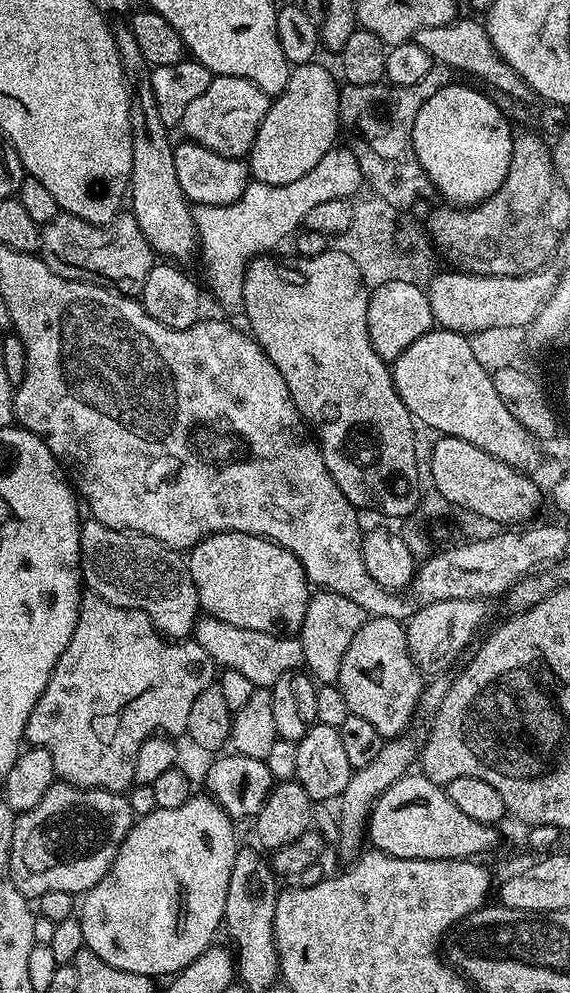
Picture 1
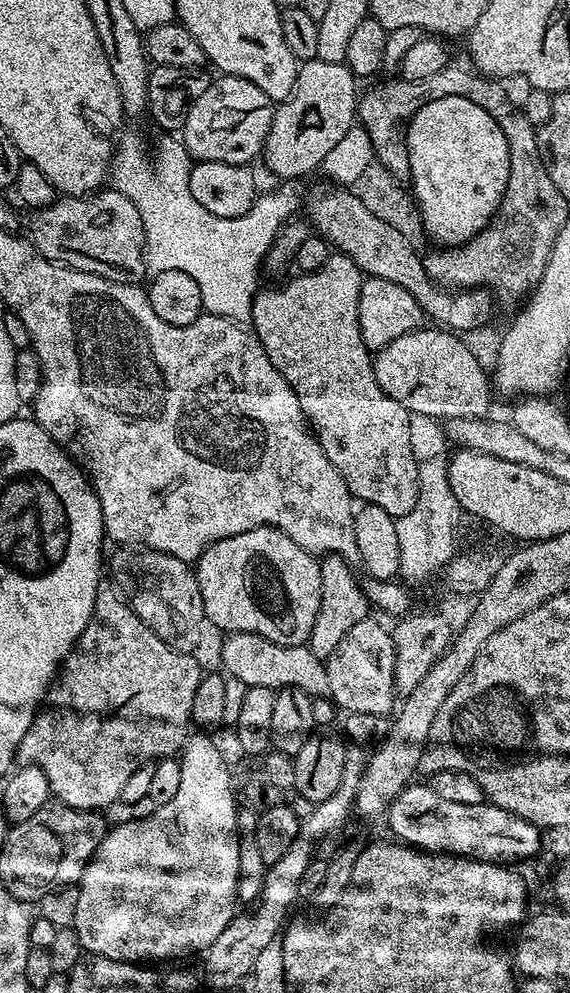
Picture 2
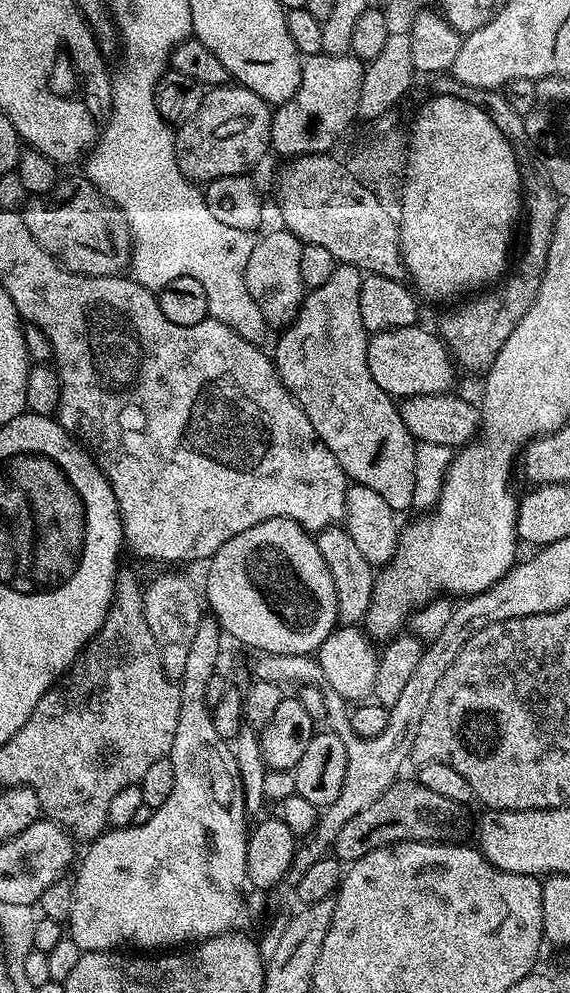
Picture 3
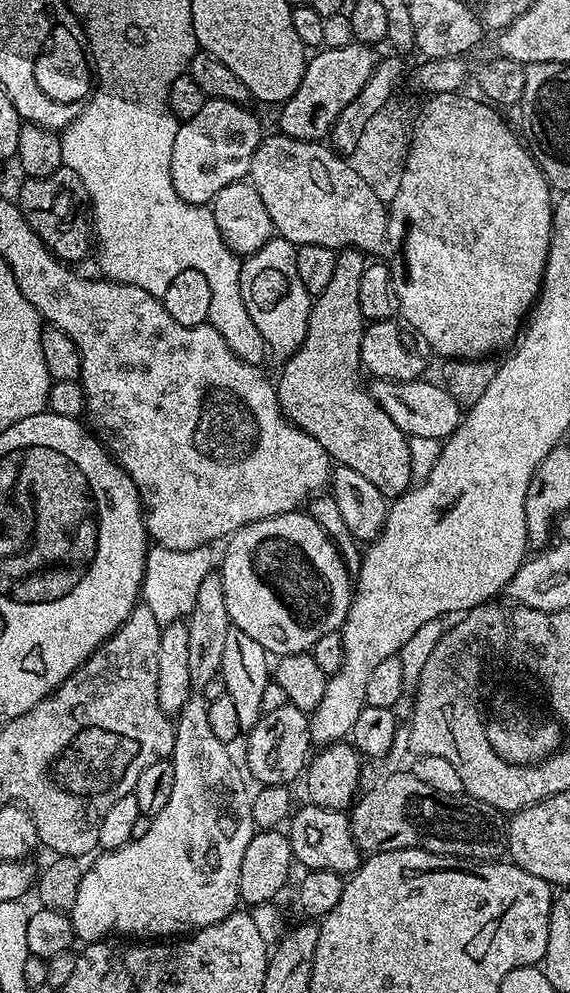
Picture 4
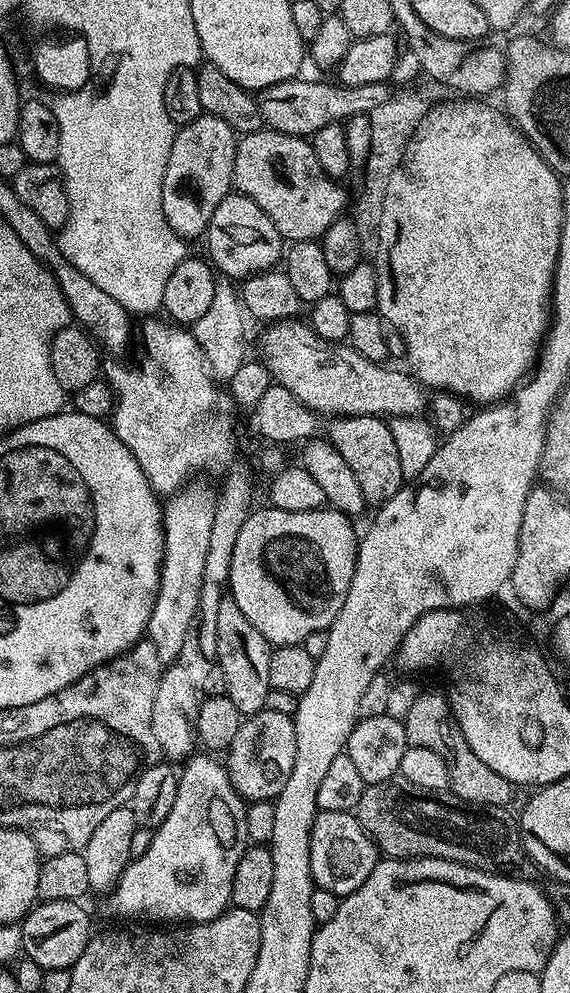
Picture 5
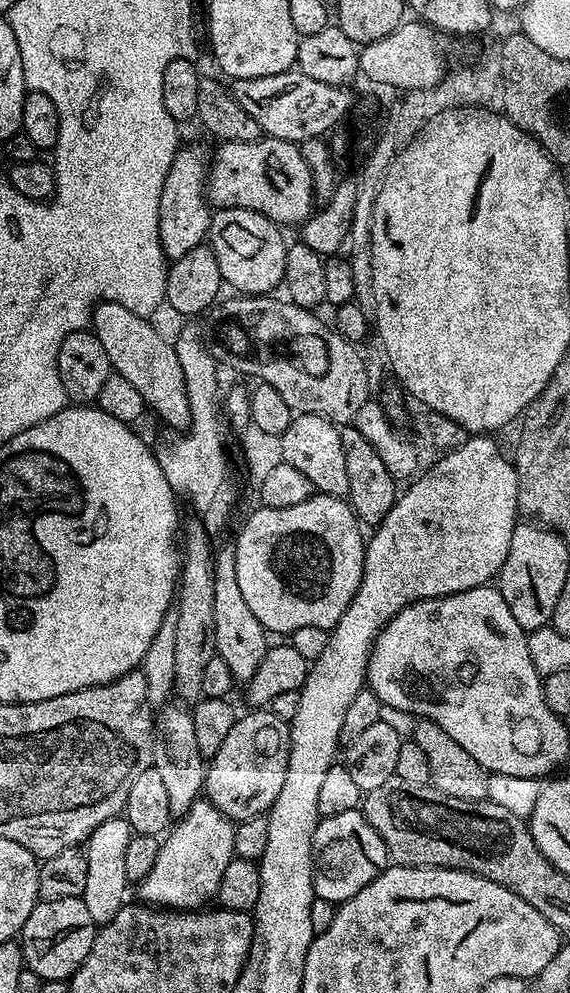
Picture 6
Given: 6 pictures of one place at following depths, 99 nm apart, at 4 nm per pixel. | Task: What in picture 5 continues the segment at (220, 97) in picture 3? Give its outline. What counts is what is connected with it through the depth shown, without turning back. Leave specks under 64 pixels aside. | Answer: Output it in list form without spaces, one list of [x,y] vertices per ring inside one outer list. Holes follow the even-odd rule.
[[[201,114],[194,122],[183,125],[170,146],[170,158],[166,162],[166,174],[162,178],[162,214],[170,222],[170,230],[185,242],[195,236],[203,237],[208,230],[218,202],[233,191],[232,175],[238,133],[222,118]]]

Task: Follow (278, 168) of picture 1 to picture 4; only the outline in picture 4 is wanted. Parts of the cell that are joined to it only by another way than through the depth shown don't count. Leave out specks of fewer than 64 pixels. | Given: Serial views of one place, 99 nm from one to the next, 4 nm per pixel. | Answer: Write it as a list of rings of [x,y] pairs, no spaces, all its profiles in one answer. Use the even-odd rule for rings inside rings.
[[[353,42],[337,48],[324,48],[307,61],[298,90],[284,101],[280,112],[279,131],[295,140],[323,141],[329,135],[335,120],[366,85],[378,61],[369,45]]]

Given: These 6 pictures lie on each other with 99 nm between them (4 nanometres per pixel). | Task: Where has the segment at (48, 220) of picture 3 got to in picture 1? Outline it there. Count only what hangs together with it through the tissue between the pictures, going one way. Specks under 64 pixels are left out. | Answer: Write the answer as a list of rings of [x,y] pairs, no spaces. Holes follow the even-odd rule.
[[[61,214],[54,217],[49,224],[43,225],[40,234],[39,255],[58,274],[67,280],[85,280],[88,284],[103,284],[104,287],[118,292],[122,296],[139,297],[146,286],[146,278],[154,263],[154,253],[150,242],[146,242],[146,234],[138,226],[131,214],[121,214],[109,224],[91,224],[77,216]]]

